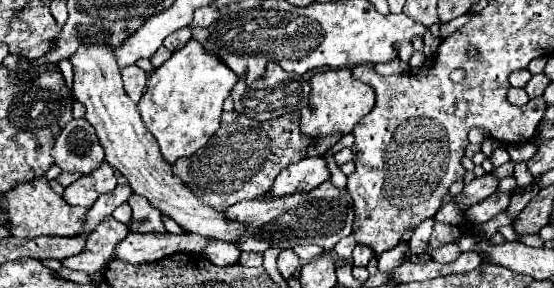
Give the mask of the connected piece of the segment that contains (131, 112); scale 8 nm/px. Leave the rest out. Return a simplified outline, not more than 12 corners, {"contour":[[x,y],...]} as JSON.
{"contour":[[113,48],[71,56],[105,160],[185,230],[235,242],[245,226],[199,202],[123,90]]}

